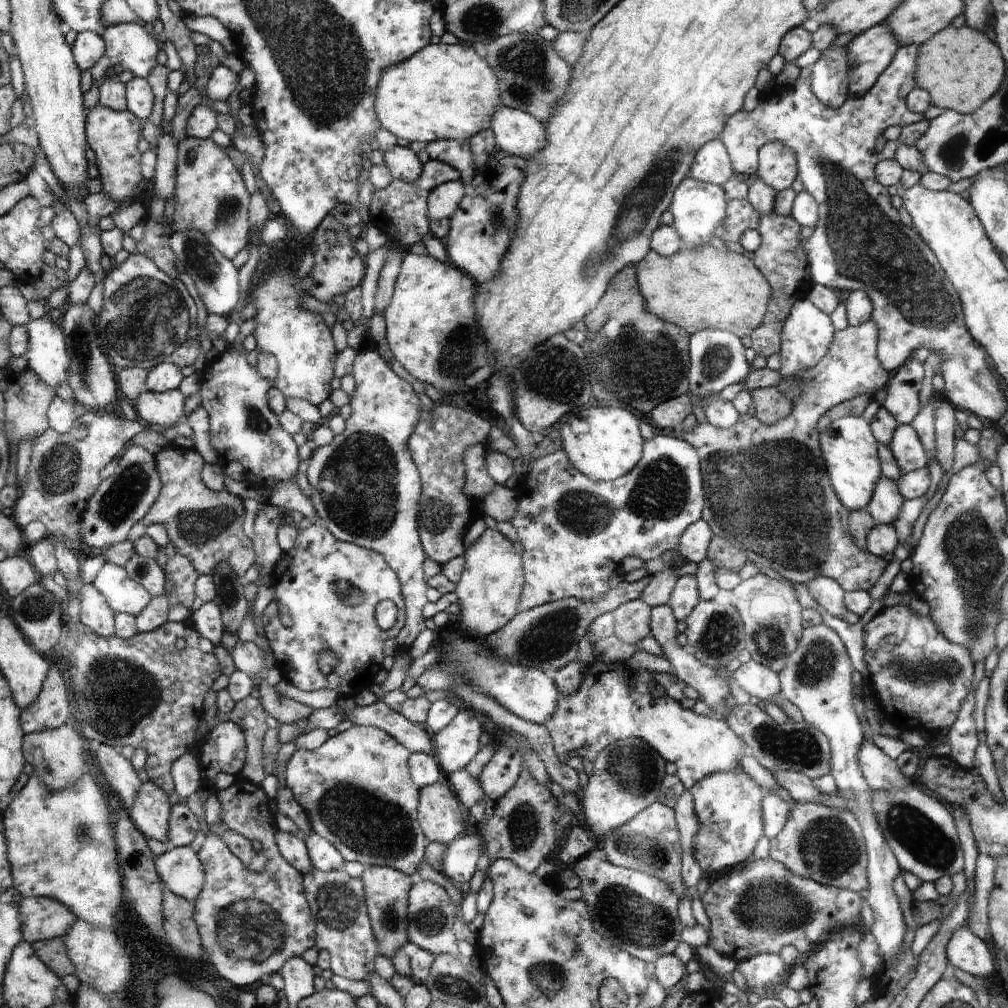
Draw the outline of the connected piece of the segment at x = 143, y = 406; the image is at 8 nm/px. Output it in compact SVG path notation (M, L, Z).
M179 389L166 393L146 391L136 402L142 422L164 429L185 420L187 397Z

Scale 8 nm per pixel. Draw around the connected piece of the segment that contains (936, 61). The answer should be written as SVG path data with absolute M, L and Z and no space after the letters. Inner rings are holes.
M950 25L920 45L914 78L916 85L930 94L931 105L966 115L977 112L997 94L1004 82L1005 70L1000 46L985 33L967 25L962 28Z

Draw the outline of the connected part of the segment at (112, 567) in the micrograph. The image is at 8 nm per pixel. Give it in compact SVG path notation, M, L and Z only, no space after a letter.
M108 562L98 578L96 586L106 596L112 609L139 617L153 602L152 594L140 582L136 582L127 568Z

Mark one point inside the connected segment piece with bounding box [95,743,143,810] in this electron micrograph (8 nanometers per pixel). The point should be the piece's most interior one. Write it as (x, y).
(120, 771)

